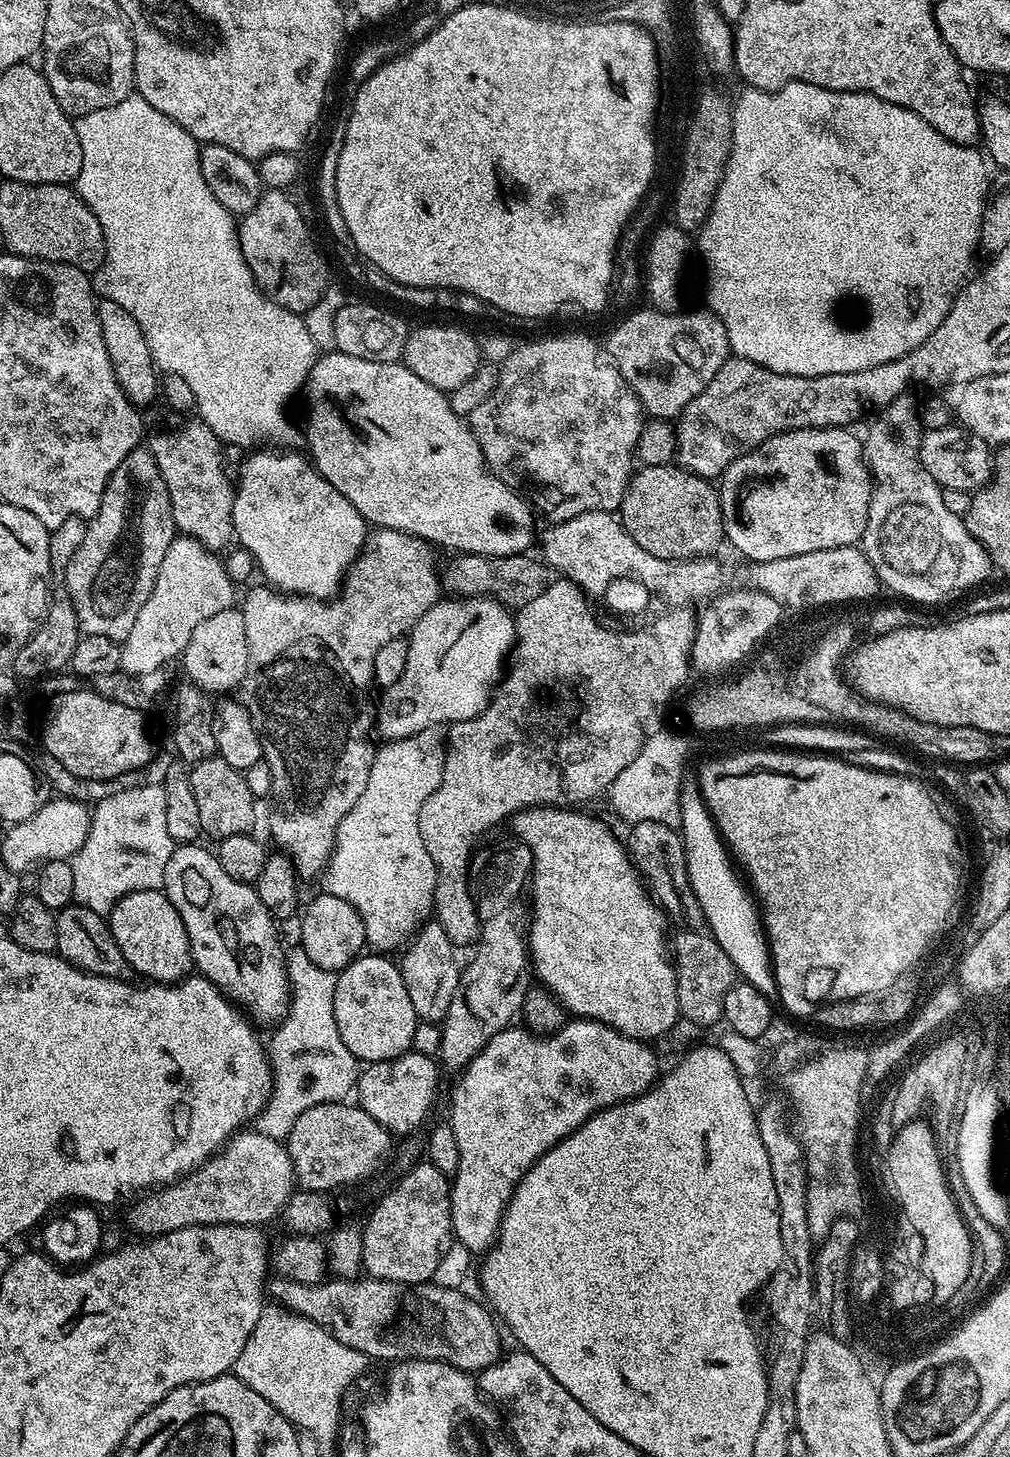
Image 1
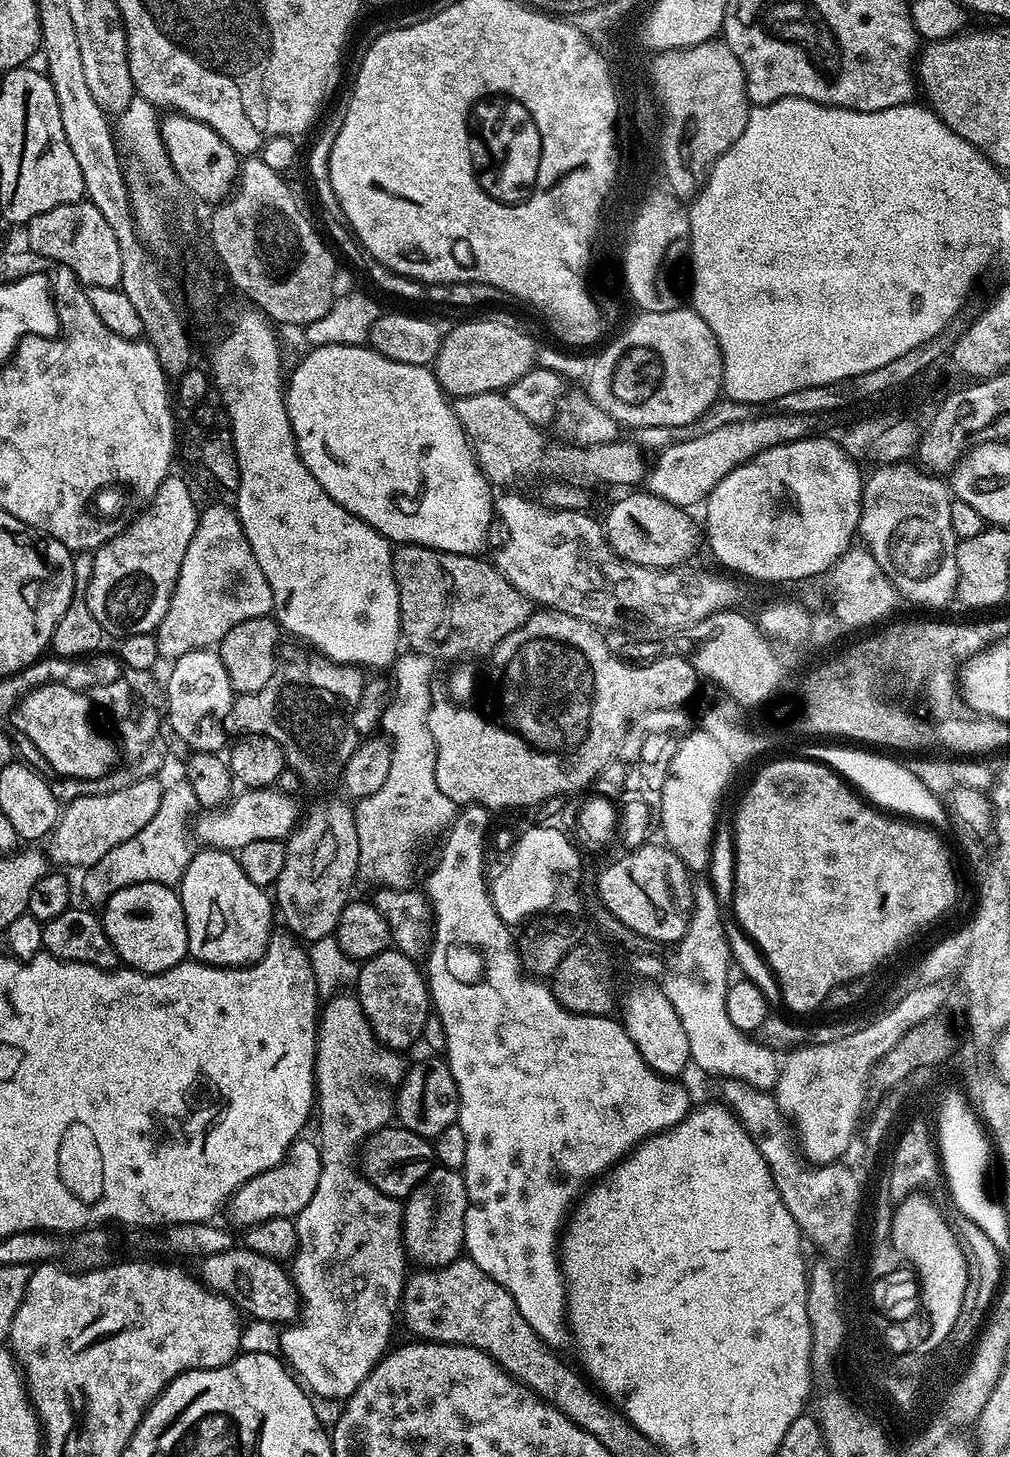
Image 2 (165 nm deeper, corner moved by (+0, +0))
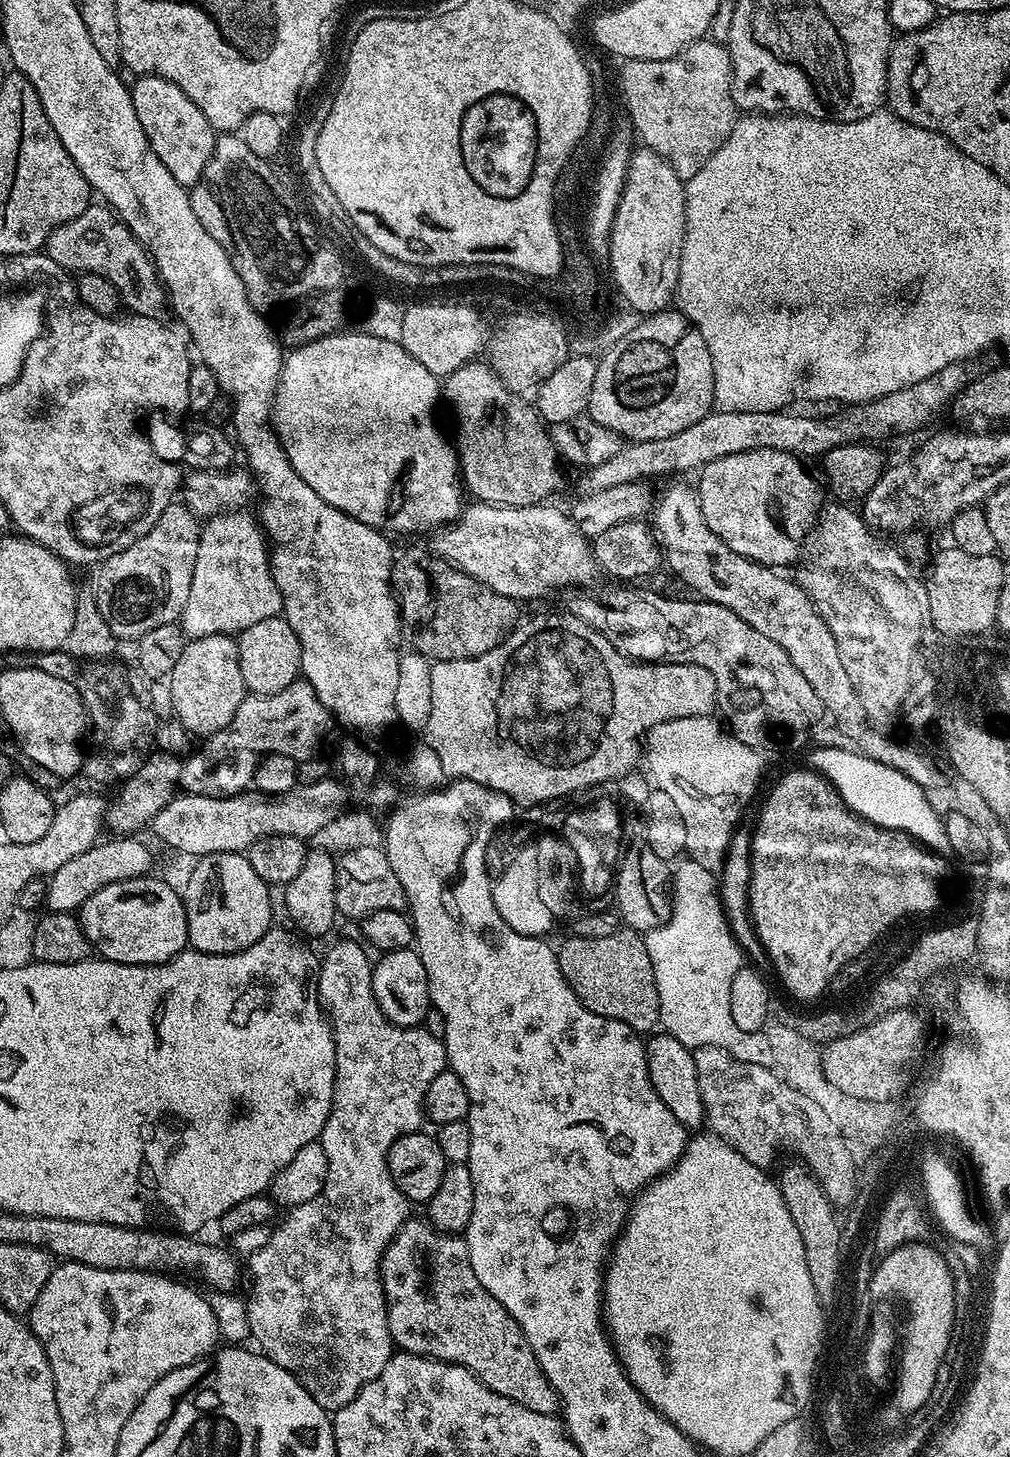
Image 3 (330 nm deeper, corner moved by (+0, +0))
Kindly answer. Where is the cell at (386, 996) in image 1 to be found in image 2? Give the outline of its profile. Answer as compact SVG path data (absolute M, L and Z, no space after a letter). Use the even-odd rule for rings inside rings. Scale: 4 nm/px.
M380 952L359 965L354 981L354 995L360 1001L372 1032L393 1050L405 1050L415 1040L417 1043L423 1037L426 1018L430 1015L426 976L421 969L420 972L416 969L416 964L405 952Z

